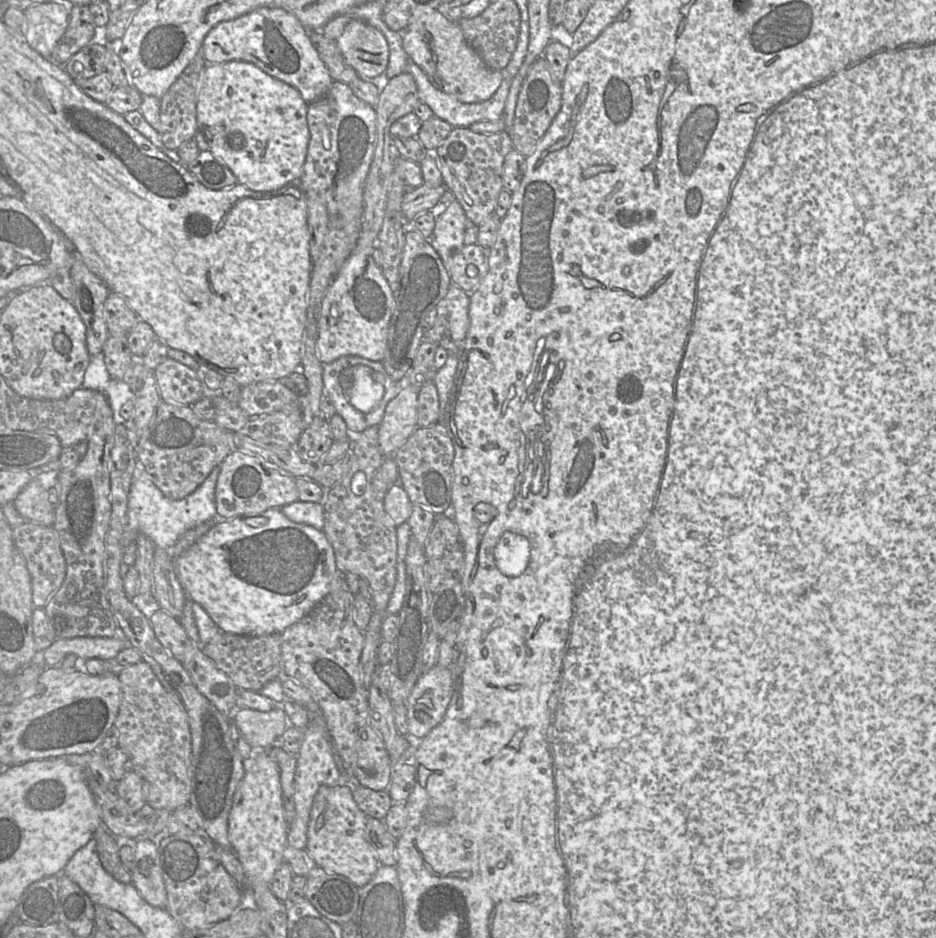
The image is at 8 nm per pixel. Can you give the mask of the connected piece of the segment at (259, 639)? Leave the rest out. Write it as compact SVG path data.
M223 632L202 650L237 689L260 691L269 682L282 677L281 644L281 634L247 636Z

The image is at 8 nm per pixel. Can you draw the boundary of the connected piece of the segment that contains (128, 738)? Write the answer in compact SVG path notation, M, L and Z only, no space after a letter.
M143 660L119 669L117 675L121 685L121 701L114 721L118 731L118 747L128 754L132 770L143 778L146 802L153 809L175 811L189 804L191 793L191 732L188 717L183 707L166 691L149 664Z

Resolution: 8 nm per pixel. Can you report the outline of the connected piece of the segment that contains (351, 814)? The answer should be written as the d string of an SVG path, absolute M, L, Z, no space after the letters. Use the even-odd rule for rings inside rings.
M345 783L319 788L312 803L305 850L327 874L343 875L361 888L373 878L379 861L368 843L368 816L356 804L352 789L353 786Z

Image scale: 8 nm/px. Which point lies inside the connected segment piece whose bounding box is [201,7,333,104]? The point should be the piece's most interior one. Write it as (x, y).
(274, 40)

